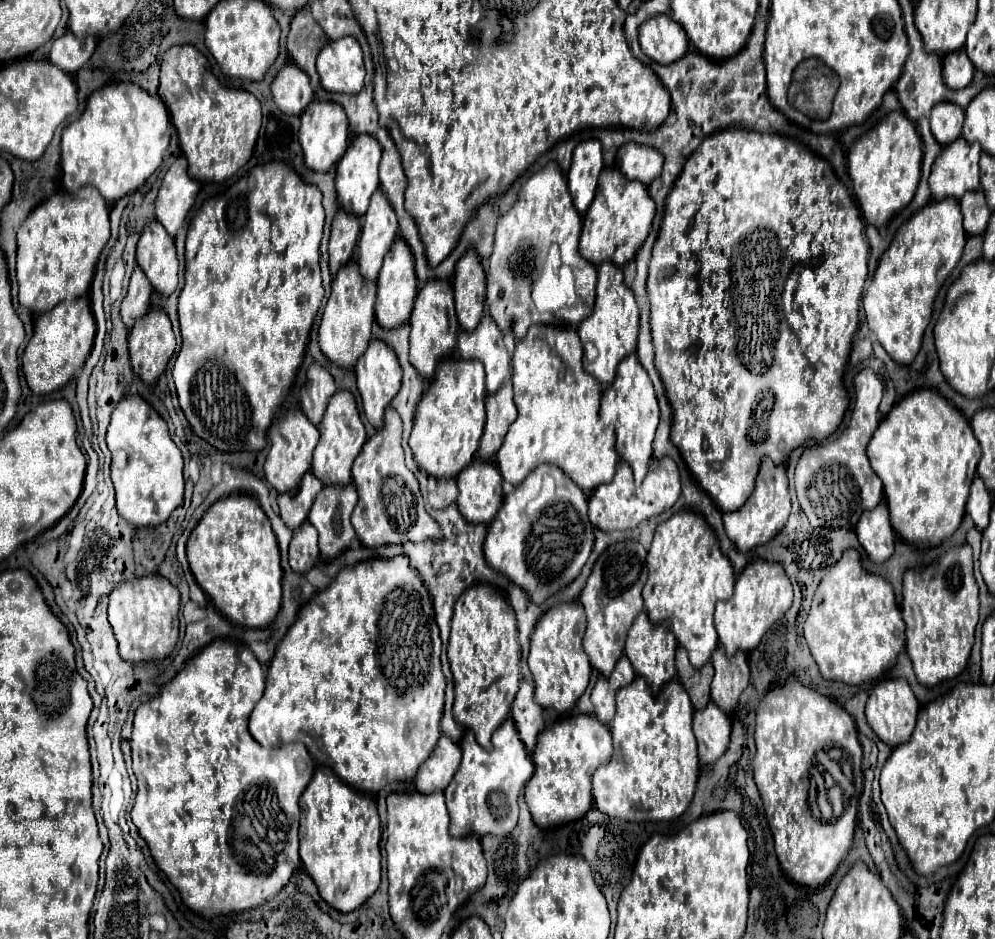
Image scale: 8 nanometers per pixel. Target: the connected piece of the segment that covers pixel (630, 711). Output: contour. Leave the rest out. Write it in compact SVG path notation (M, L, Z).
M641 676L633 680L633 686L625 686L615 694L615 716L611 722L613 734L613 760L599 766L593 774L593 800L595 808L611 818L627 822L659 822L681 816L693 800L695 784L699 776L697 742L691 730L693 706L679 682L669 682L661 694L653 696Z

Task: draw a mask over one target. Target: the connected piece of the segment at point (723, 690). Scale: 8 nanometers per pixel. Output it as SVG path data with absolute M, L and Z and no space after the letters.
M719 646L713 652L715 676L711 682L711 700L725 712L731 714L739 702L741 692L749 684L749 662L745 652L737 652L733 658L727 658Z

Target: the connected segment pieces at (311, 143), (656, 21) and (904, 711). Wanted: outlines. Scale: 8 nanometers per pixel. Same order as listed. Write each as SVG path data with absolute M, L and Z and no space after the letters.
M313 100L309 108L301 114L299 142L303 148L305 166L315 172L327 172L345 154L349 146L349 120L345 116L345 110L341 110L341 106L333 102Z
M669 14L649 18L639 28L639 44L641 50L659 64L671 64L679 60L689 48L685 30L681 30L681 26L677 26Z
M905 678L881 680L873 688L873 692L869 694L869 700L865 706L865 716L867 716L869 726L891 748L895 748L911 738L913 728L915 728L915 720L917 720L917 712L919 712L919 702Z

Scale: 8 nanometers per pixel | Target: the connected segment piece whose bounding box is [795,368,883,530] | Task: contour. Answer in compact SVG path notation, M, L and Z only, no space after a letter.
M863 368L855 376L855 408L849 426L837 438L805 450L799 458L799 464L795 468L795 492L811 526L855 530L859 516L881 502L883 484L873 472L865 452L873 432L881 422L881 416L877 412L881 396L881 380L869 368Z

